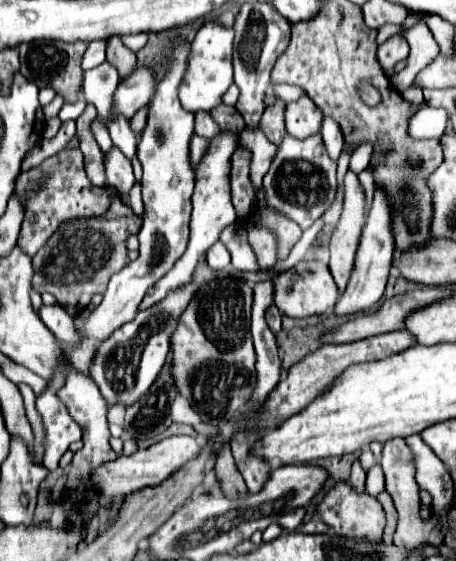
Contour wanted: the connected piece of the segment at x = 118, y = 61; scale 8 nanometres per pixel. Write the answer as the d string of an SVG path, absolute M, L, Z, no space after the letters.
M113 36L109 38L109 44L107 44L107 62L111 62L111 66L117 68L121 78L127 78L135 70L137 56L123 46L119 36Z

